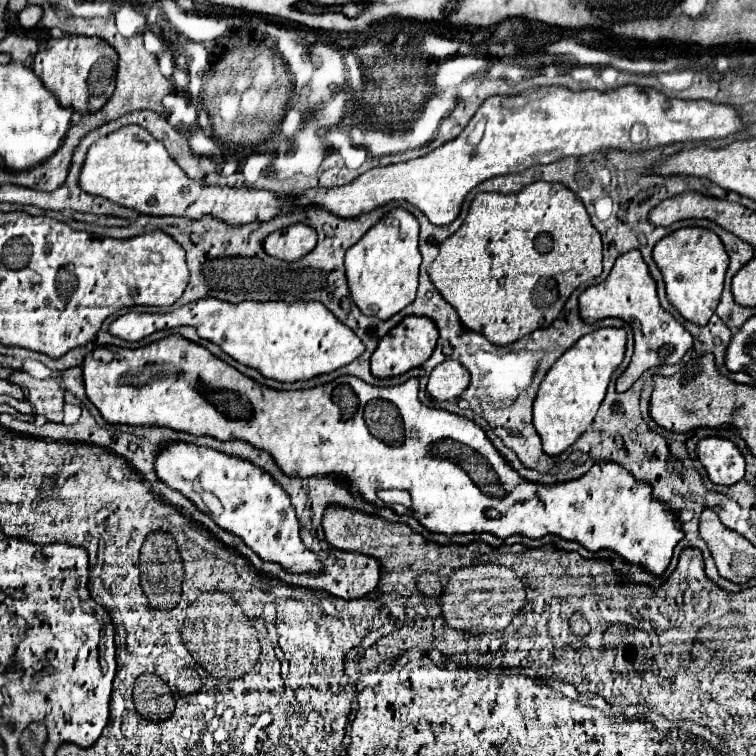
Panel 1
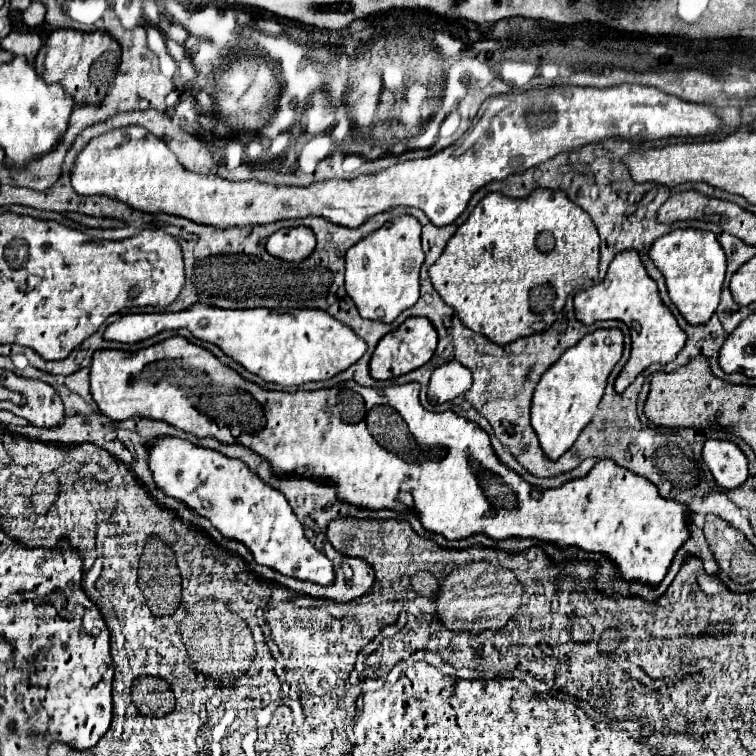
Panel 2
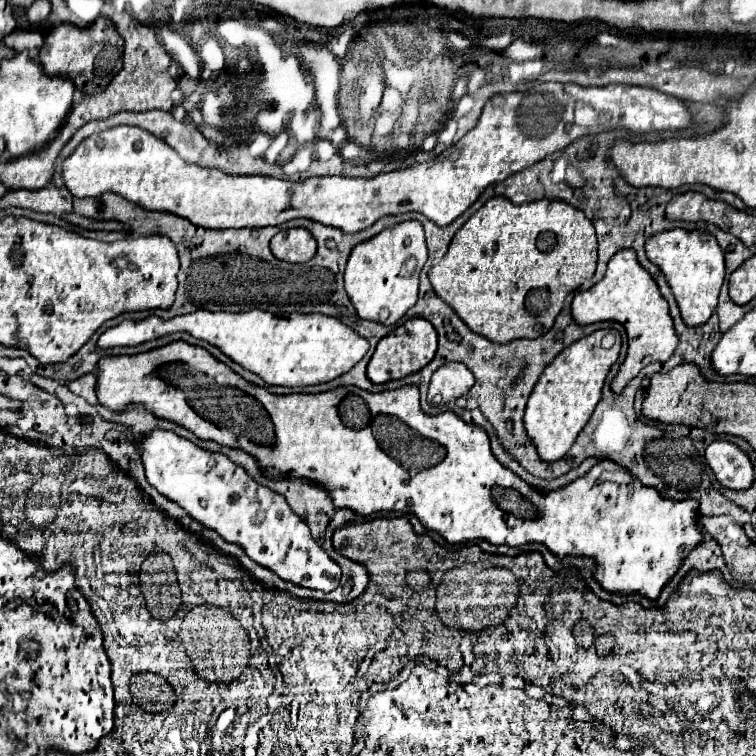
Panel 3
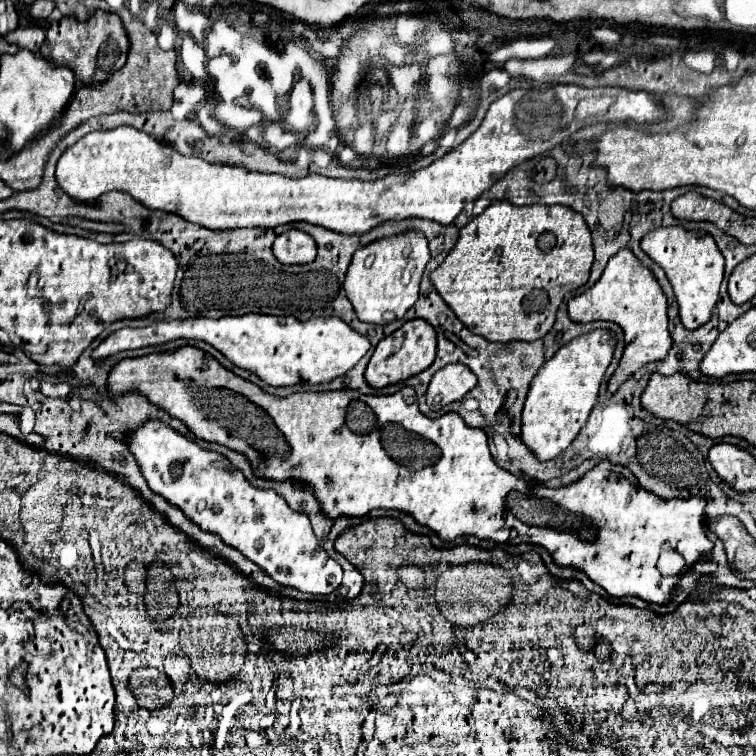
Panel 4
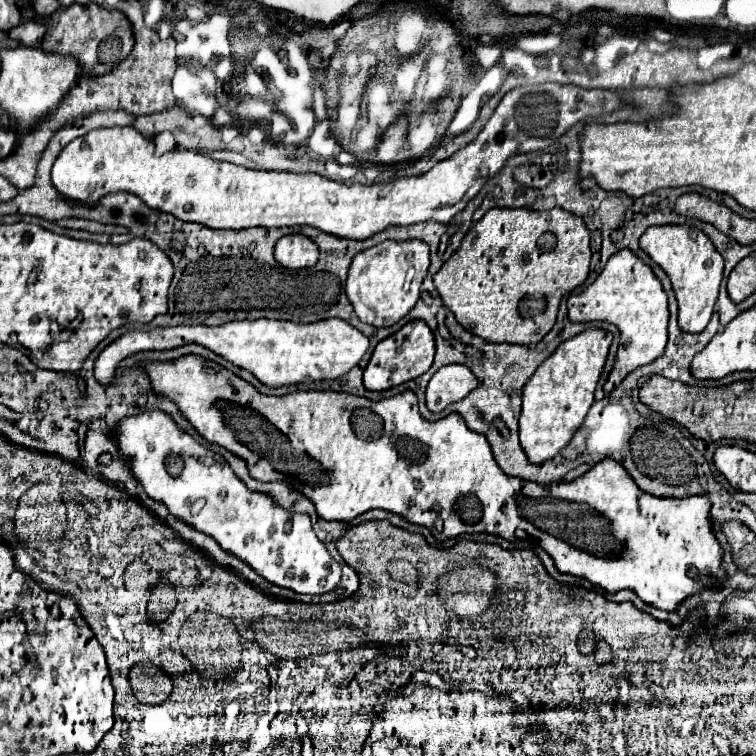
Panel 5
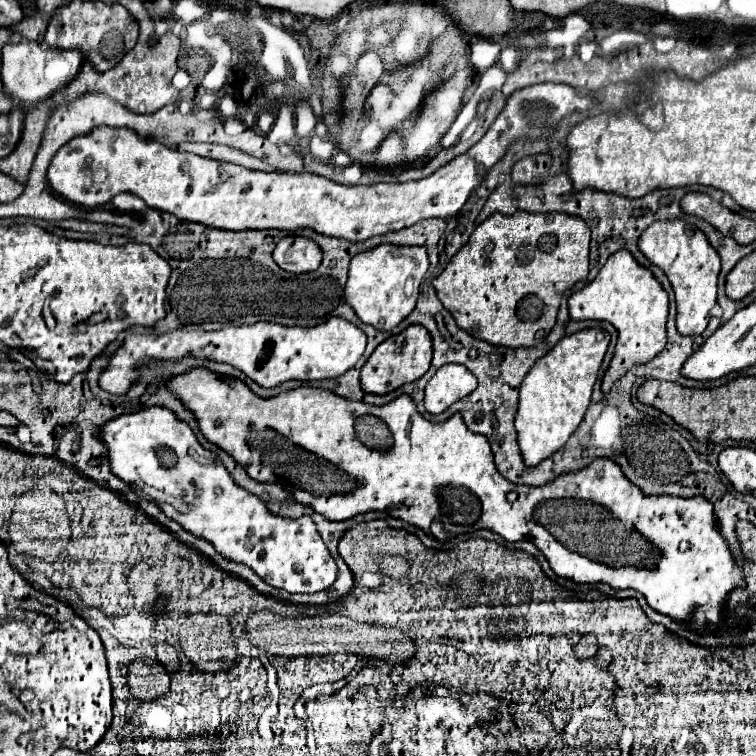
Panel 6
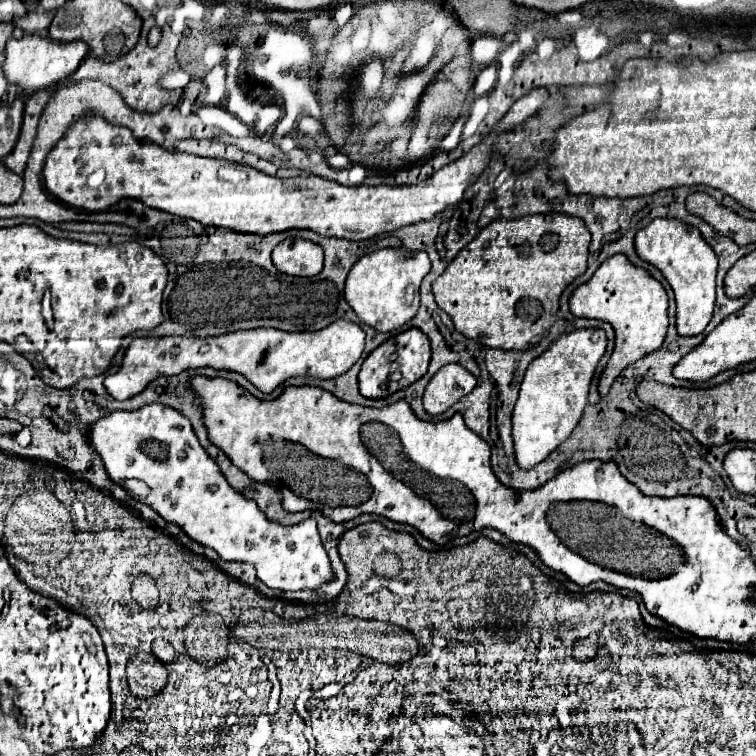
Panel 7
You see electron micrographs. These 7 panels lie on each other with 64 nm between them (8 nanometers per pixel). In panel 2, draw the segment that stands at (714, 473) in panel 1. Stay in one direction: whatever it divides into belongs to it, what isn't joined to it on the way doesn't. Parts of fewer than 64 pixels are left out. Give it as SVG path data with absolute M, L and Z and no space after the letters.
M706 440L702 458L722 488L738 488L748 478L748 460L734 442Z

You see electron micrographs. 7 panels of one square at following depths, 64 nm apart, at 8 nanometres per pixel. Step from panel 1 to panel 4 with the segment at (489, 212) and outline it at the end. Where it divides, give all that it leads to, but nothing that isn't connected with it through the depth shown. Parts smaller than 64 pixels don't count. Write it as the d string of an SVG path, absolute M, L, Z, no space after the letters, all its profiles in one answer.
M492 202L460 230L446 260L430 272L430 280L444 302L474 334L490 342L532 342L552 330L564 294L588 282L592 262L592 232L580 212L564 206L514 206L510 202Z

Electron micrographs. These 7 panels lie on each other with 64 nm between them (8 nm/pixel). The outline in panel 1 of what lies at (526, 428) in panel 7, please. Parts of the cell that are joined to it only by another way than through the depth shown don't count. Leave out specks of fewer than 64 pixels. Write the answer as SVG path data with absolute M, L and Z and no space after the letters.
M598 328L588 336L582 336L556 364L548 370L534 400L534 428L542 438L544 452L558 456L566 452L580 434L592 424L598 406L606 396L606 388L614 370L624 360L626 330L624 328Z

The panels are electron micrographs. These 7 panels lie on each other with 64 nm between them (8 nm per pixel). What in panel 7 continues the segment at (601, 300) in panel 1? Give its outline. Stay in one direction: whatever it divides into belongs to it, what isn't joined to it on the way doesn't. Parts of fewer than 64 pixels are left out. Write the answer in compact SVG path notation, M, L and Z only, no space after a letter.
M624 254L608 258L586 284L574 290L574 294L570 296L570 312L578 318L596 318L610 322L612 328L616 330L614 352L600 376L600 388L598 388L600 396L608 394L614 378L618 378L628 364L656 352L666 338L666 328L668 328L666 290L658 284L658 280L648 276L644 268L634 266Z

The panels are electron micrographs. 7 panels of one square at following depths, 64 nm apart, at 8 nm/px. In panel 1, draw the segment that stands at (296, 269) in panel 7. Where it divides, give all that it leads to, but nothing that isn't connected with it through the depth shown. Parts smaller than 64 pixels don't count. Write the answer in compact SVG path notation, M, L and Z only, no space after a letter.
M292 224L284 228L284 232L272 232L266 242L264 250L268 256L278 260L300 260L316 246L316 230L308 224Z

